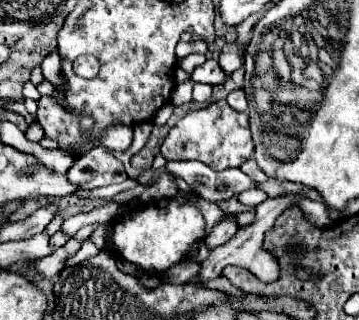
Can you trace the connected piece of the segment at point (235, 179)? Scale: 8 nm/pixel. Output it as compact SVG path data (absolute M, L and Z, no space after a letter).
M169 161L165 169L182 177L199 197L209 201L231 199L243 189L255 187L255 183L241 169L213 171L201 161Z

